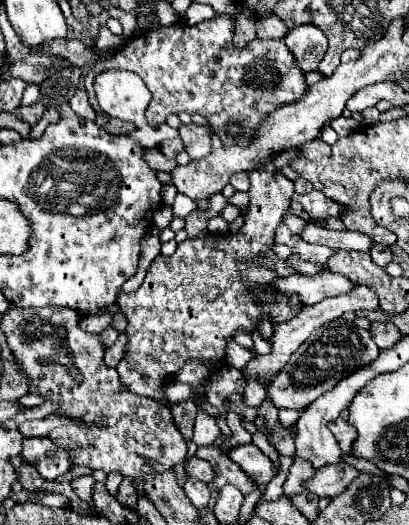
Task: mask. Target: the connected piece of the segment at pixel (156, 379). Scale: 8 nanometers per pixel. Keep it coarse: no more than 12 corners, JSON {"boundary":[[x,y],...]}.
{"boundary":[[249,171],[235,233],[155,257],[121,293],[121,383],[165,407],[189,359],[223,365],[225,341],[299,315],[261,265],[293,195]]}

